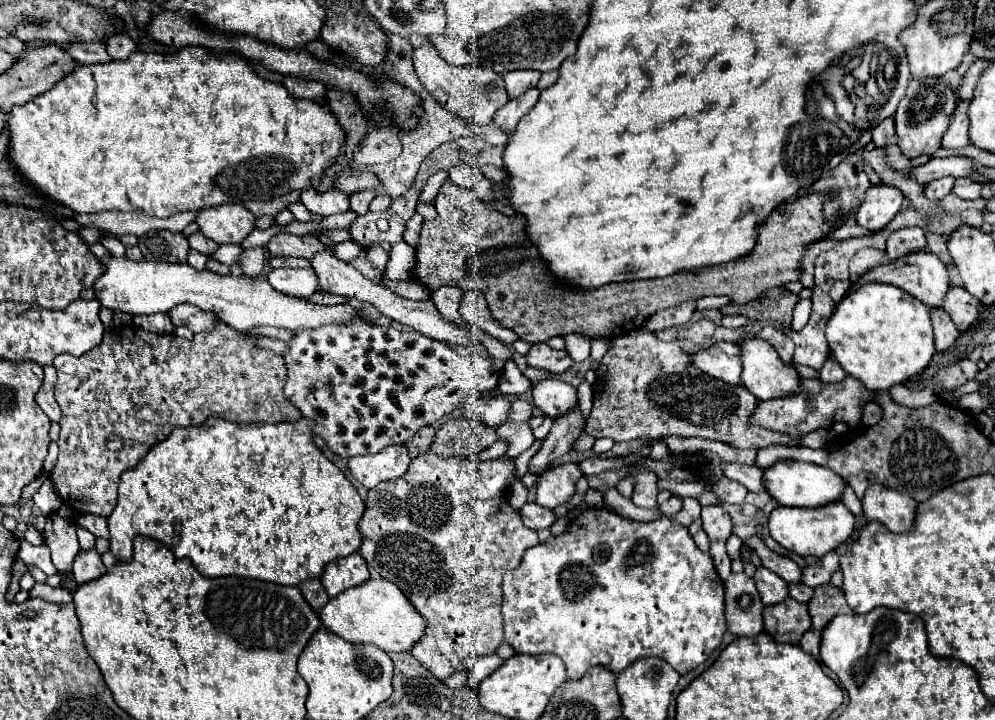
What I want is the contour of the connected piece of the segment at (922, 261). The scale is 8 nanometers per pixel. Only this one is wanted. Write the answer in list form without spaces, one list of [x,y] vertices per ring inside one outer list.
[[[910,253],[910,257],[900,257],[898,261],[890,261],[886,265],[874,267],[870,273],[864,273],[854,285],[852,289],[858,289],[864,283],[888,283],[888,285],[896,285],[900,289],[904,289],[906,293],[918,297],[922,303],[926,303],[930,309],[938,309],[944,303],[944,297],[950,289],[950,277],[948,277],[948,269],[946,265],[934,255],[934,253]]]

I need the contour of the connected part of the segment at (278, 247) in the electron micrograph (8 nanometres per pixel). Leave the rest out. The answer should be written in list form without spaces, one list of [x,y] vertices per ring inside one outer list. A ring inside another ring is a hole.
[[[284,231],[276,233],[266,247],[270,257],[304,257],[308,261],[324,249],[320,239],[316,239],[316,233],[306,233],[298,237]]]

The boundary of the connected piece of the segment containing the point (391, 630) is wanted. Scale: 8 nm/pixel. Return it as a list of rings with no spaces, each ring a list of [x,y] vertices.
[[[368,579],[366,583],[352,587],[338,597],[330,599],[324,609],[318,611],[326,629],[334,631],[342,639],[356,645],[376,645],[386,653],[410,651],[422,637],[426,629],[426,619],[416,611],[408,597],[400,591],[394,581],[388,579]]]

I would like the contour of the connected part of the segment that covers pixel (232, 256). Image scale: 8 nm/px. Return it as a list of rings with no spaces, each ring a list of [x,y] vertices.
[[[220,245],[218,251],[210,259],[216,259],[216,261],[226,263],[226,265],[232,265],[236,261],[236,257],[240,257],[240,253],[242,253],[240,245]]]

